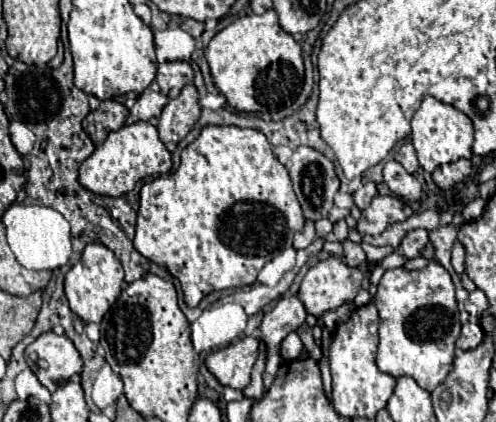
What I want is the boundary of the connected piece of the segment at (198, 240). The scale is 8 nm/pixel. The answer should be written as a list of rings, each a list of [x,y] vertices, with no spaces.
[[[209,125],[209,127],[203,127],[201,129],[201,135],[183,149],[183,153],[181,153],[181,165],[177,167],[175,173],[171,173],[167,177],[157,177],[151,183],[145,183],[143,185],[133,245],[149,261],[153,261],[157,265],[167,265],[169,273],[175,279],[179,279],[179,283],[181,283],[181,289],[183,289],[183,295],[185,295],[185,303],[189,307],[197,307],[199,301],[205,295],[209,295],[211,291],[237,289],[237,287],[253,285],[257,281],[257,275],[263,269],[263,265],[273,257],[273,249],[291,247],[293,245],[293,235],[303,229],[303,223],[305,223],[305,217],[303,217],[301,205],[299,205],[299,201],[297,201],[297,197],[293,193],[291,181],[289,181],[289,173],[277,161],[277,157],[273,155],[273,147],[267,141],[267,137],[261,131],[257,131],[257,129],[241,129],[241,127],[235,127],[235,125]]]

